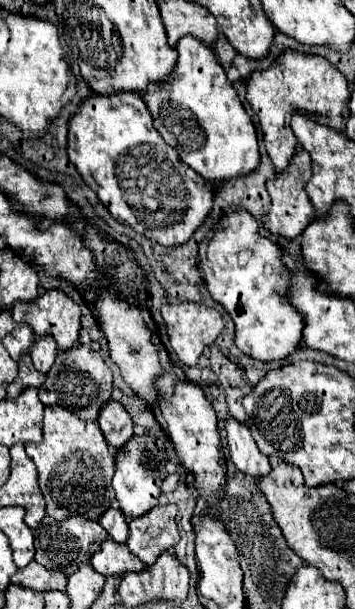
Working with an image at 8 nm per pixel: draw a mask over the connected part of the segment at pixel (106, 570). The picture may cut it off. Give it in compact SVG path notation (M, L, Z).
M106 539L102 543L102 547L92 555L90 563L104 577L122 575L128 571L138 573L144 569L144 563L140 559L134 559L134 555L130 555L130 549L126 545L114 543L112 539Z

